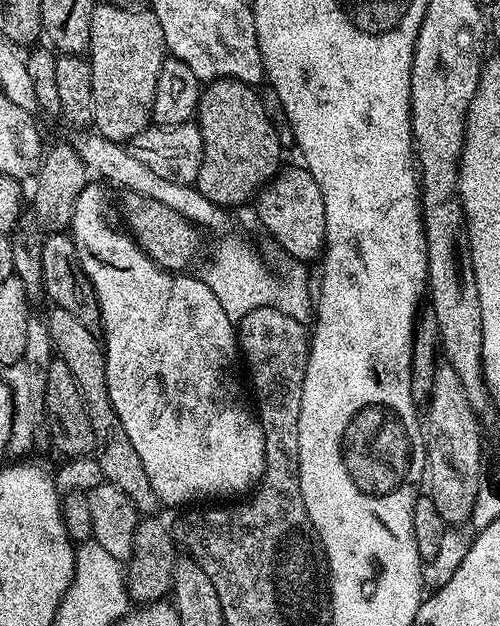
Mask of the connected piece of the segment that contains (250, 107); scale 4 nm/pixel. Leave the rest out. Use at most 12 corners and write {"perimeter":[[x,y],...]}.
{"perimeter":[[207,82],[194,185],[249,204],[280,172],[282,144],[253,86]]}

